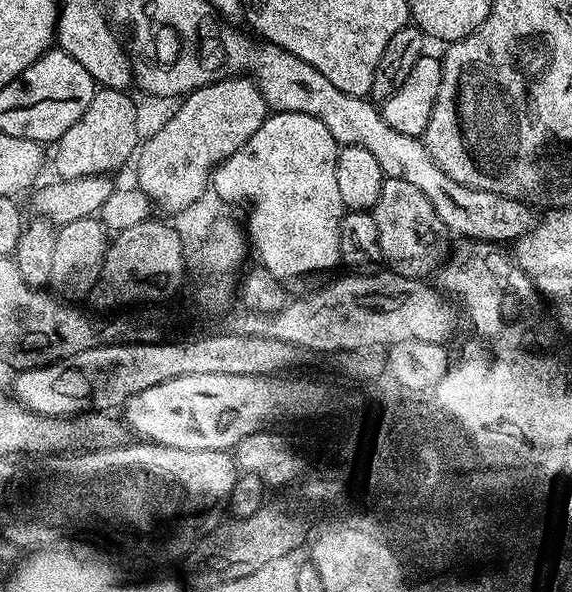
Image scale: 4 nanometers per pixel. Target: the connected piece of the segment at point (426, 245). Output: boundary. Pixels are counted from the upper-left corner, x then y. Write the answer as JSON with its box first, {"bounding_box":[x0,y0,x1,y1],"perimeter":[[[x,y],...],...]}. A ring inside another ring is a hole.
{"bounding_box":[371,179,450,280],"perimeter":[[[386,179],[379,193],[379,201],[371,208],[375,225],[379,225],[379,245],[384,266],[394,275],[424,280],[433,270],[446,262],[450,250],[450,232],[445,230],[435,205],[423,197],[423,192],[407,181]]]}

